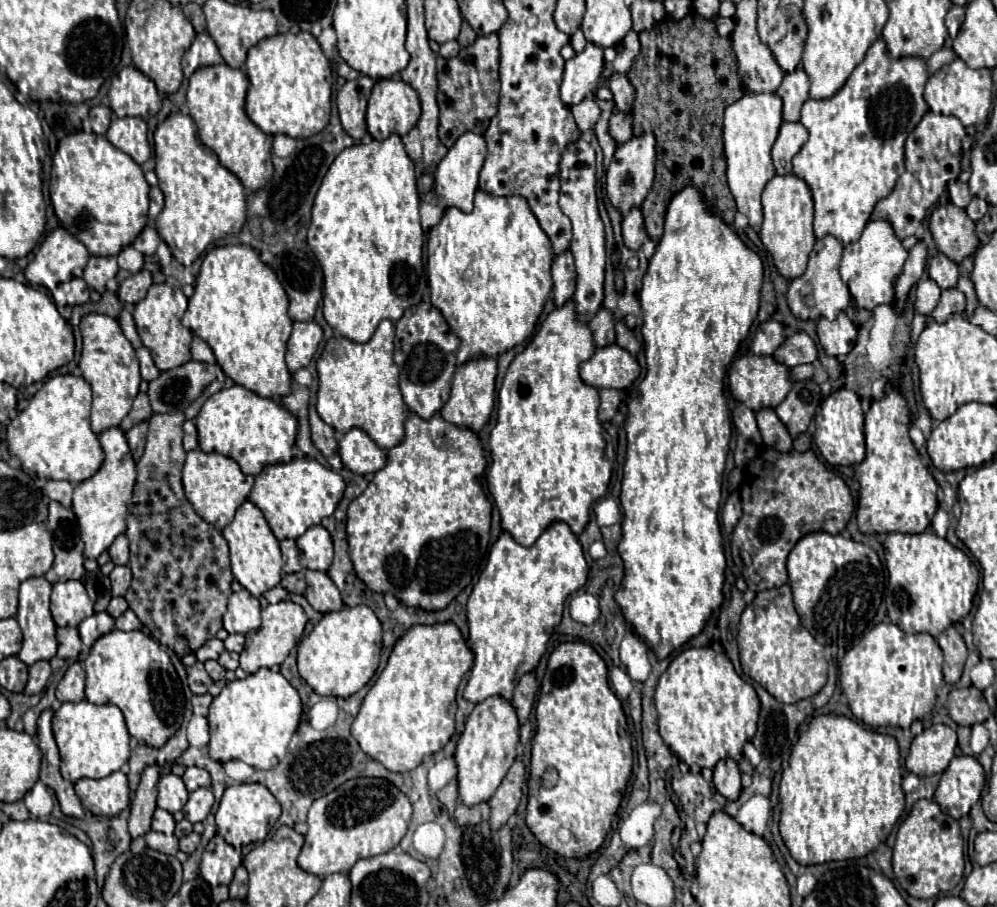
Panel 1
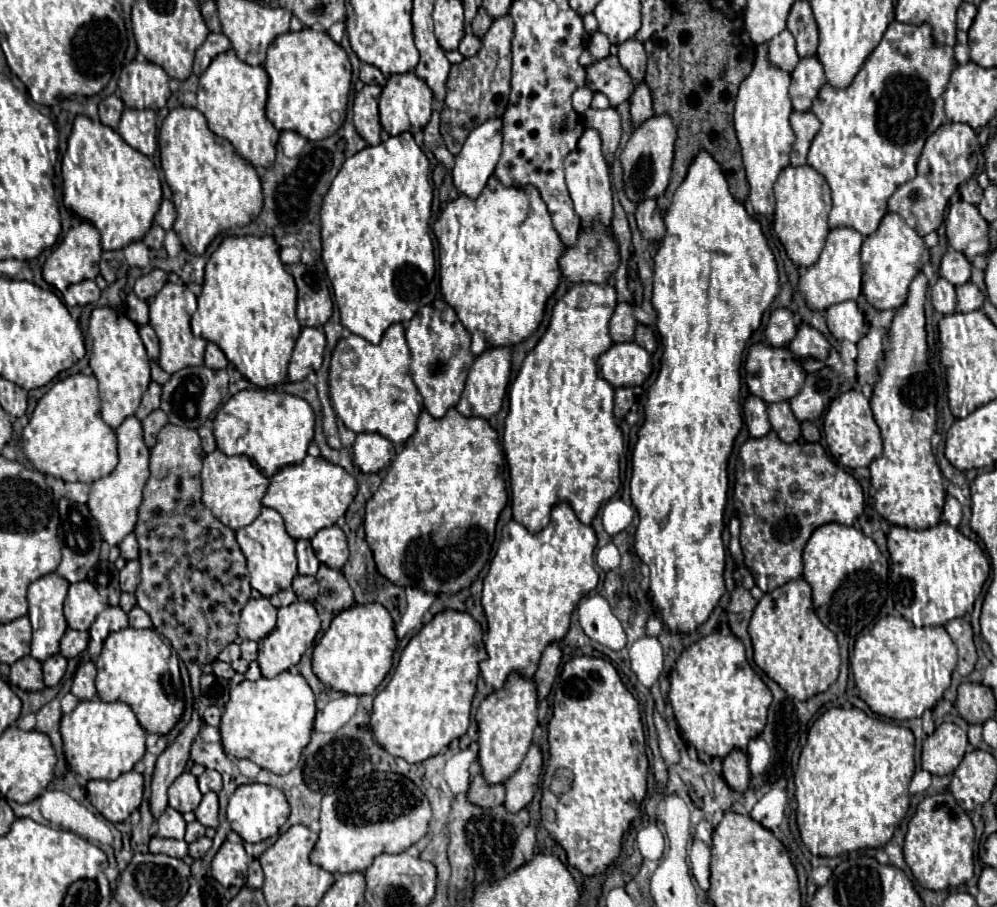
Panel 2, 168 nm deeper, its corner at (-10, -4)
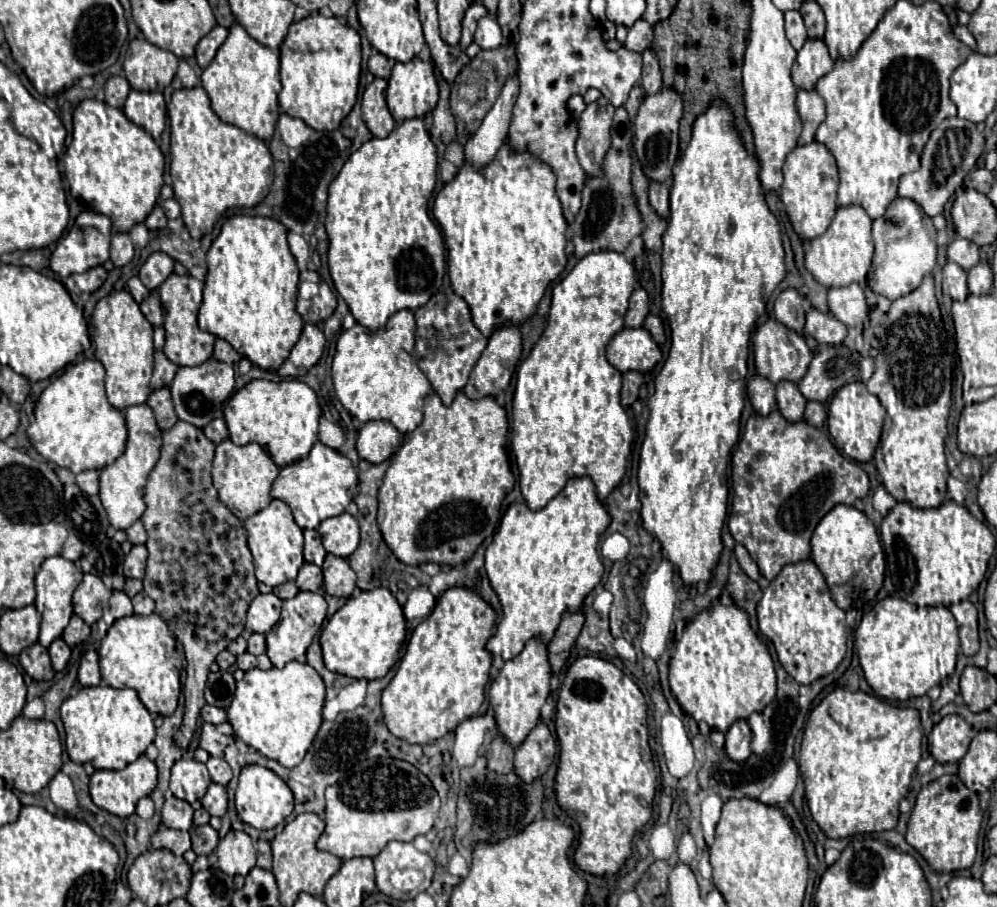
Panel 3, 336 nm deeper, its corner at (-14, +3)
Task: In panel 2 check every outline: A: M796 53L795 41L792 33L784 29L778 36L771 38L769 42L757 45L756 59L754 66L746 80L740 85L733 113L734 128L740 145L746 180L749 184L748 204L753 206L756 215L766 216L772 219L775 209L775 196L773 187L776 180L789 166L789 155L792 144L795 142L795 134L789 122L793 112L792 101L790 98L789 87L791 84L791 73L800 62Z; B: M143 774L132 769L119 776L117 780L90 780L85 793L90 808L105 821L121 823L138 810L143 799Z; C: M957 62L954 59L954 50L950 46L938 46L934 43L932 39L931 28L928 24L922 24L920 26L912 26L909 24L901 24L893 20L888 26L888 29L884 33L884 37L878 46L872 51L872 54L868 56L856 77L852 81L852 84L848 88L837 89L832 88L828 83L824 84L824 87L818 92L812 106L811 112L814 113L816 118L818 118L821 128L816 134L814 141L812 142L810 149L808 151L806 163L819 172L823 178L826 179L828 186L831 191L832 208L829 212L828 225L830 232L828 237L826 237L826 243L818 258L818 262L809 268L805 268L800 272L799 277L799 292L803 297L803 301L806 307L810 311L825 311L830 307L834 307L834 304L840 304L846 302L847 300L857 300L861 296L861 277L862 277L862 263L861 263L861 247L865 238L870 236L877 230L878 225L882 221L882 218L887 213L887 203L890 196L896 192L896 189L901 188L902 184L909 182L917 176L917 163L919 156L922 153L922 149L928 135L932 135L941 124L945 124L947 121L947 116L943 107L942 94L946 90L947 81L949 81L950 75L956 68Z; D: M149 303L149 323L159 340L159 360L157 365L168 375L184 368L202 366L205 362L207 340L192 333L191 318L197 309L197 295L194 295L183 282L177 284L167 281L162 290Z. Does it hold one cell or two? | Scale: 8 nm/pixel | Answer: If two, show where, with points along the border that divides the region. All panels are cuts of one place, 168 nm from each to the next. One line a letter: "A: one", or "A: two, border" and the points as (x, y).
A: two, border (767, 43), (766, 59), (775, 67), (790, 73)
B: one
C: two, border (831, 229), (840, 226), (852, 227), (864, 238)
D: one

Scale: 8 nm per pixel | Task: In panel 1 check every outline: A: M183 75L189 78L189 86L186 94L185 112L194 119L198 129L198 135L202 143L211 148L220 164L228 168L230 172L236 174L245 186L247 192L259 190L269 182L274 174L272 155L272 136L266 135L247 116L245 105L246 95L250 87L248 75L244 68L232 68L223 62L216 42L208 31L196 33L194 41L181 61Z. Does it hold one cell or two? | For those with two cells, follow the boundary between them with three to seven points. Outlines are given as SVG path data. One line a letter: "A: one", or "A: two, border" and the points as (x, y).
A: two, border (222, 62), (213, 63), (210, 66), (202, 66), (188, 77)

